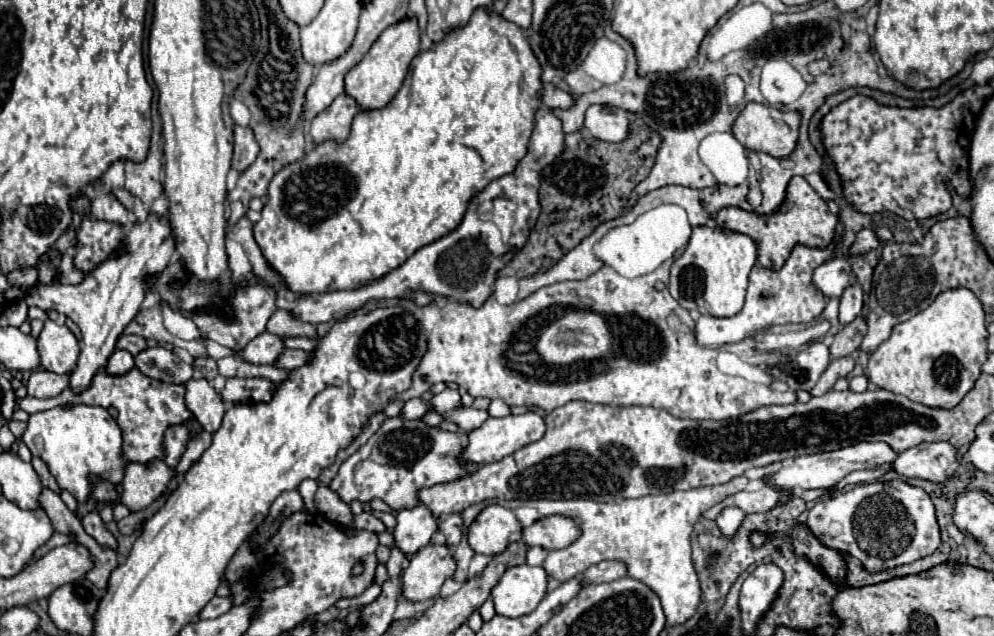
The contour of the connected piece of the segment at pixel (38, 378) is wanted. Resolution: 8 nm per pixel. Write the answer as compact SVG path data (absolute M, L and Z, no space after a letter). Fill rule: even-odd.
M35 370L27 382L27 394L39 400L55 398L69 386L69 376L57 376L53 372Z

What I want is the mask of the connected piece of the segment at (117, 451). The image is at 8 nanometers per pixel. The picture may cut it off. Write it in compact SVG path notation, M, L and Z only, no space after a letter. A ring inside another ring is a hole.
M83 406L73 408L53 408L47 412L37 412L29 416L27 430L21 438L33 456L39 456L61 490L67 490L77 498L77 502L87 502L93 496L93 490L101 482L119 486L125 476L125 454L123 454L123 434L111 414L101 406ZM93 474L93 482L89 482Z

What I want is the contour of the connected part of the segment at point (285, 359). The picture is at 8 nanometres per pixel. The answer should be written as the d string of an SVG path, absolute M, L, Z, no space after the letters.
M291 350L291 352L285 352L285 356L281 356L281 360L277 360L275 366L287 368L287 370L295 370L295 368L301 368L303 364L307 364L311 360L313 360L313 352Z

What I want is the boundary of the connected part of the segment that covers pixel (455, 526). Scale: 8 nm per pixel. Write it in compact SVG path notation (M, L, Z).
M449 514L449 516L441 518L439 530L445 534L449 548L455 548L459 544L459 540L461 540L461 528L463 528L461 514Z

